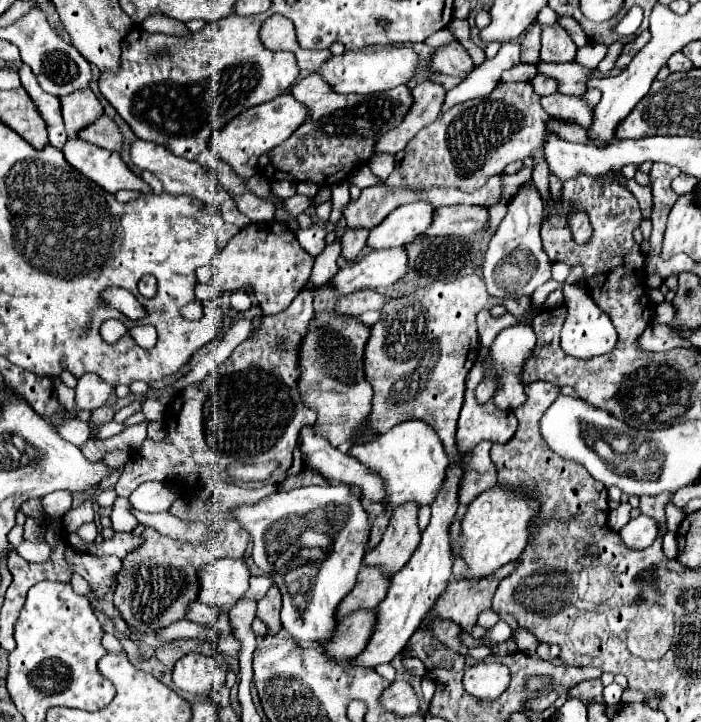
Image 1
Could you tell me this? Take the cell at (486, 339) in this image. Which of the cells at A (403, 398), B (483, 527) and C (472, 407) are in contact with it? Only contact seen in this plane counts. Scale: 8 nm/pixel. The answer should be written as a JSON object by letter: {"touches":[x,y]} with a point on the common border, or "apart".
{"A":{"touches":[477,325]},"B":"apart","C":"apart"}

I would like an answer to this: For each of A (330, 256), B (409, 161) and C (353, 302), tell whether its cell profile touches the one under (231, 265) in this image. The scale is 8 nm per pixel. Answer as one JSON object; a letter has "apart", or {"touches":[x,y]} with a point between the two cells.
{"A":{"touches":[310,273]},"B":"apart","C":"apart"}

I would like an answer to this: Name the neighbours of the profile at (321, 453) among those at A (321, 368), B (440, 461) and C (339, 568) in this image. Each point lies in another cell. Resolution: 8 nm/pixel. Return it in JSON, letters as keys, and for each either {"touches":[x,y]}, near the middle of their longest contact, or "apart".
{"A":{"touches":[323,438]},"B":{"touches":[371,469]},"C":{"touches":[339,482]}}

